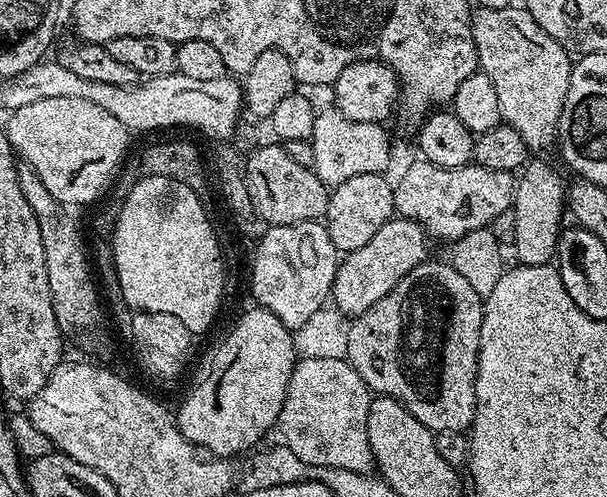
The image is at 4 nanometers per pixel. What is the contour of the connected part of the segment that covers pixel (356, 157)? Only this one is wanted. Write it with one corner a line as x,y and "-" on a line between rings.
335,106
317,110
314,133
310,140
314,149
313,173
331,189
350,181
350,177
362,177
362,173
384,175
392,159
392,143
388,140
387,126
366,121
350,121
342,117

